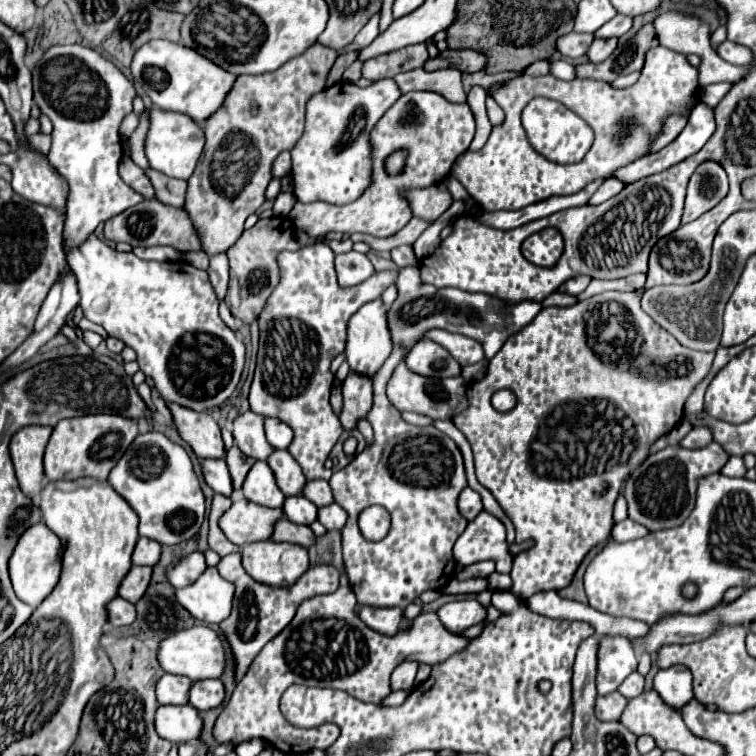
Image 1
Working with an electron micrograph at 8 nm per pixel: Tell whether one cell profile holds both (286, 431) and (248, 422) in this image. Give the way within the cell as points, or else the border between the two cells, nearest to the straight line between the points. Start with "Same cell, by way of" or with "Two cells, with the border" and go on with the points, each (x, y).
Two cells, with the border (265, 417), (264, 428), (266, 431), (266, 438), (267, 441), (275, 449)

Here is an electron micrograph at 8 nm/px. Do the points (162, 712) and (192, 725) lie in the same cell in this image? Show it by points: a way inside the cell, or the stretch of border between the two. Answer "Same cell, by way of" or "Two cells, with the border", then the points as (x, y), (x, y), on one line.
Same cell, by way of (186, 731)

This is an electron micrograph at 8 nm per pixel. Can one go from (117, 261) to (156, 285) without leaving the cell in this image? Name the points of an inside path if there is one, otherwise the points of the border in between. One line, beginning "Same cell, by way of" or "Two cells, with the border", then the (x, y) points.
Same cell, by way of (144, 280)

